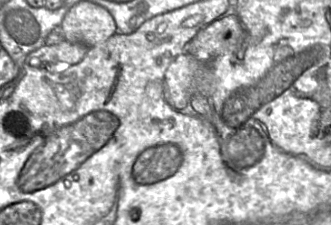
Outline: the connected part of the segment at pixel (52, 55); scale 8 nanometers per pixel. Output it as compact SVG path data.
M64 40L55 45L43 45L29 53L25 63L32 67L56 69L57 64L76 64L80 62L89 48L81 43Z

